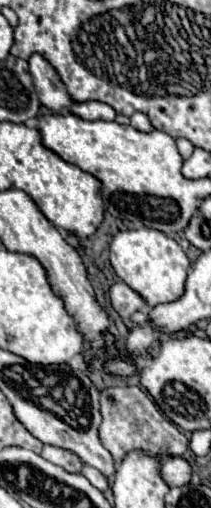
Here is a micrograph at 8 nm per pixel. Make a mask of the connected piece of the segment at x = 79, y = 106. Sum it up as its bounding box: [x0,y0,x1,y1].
[68,101,116,121]

